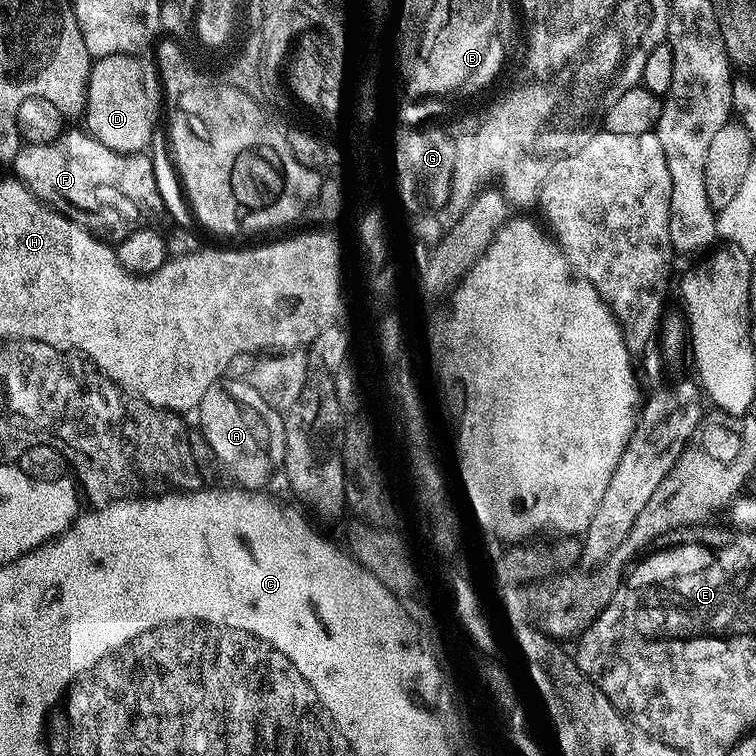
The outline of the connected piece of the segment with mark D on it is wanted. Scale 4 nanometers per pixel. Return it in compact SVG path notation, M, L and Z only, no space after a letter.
M132 54L99 57L89 67L82 88L83 127L88 135L102 142L102 146L125 154L140 154L152 136L148 88L144 85L144 72L134 57Z

